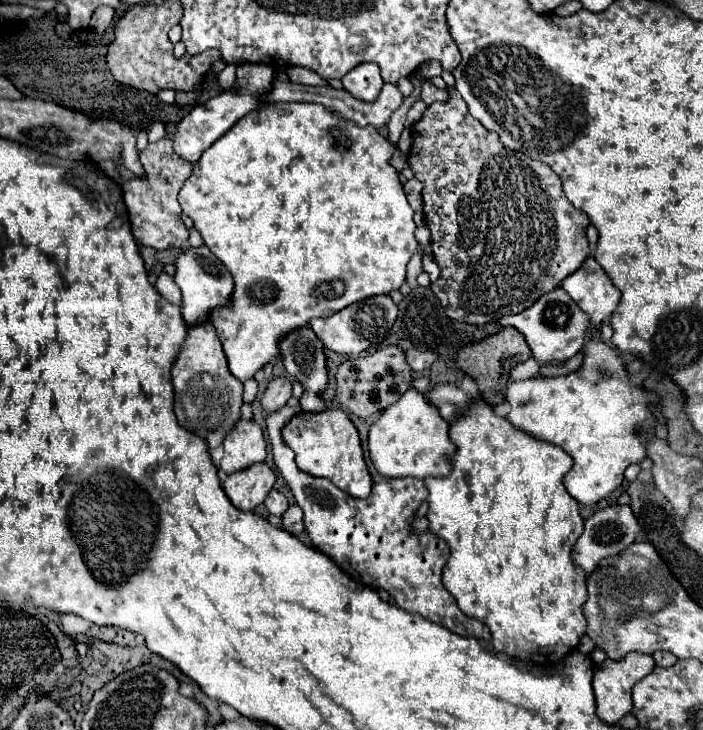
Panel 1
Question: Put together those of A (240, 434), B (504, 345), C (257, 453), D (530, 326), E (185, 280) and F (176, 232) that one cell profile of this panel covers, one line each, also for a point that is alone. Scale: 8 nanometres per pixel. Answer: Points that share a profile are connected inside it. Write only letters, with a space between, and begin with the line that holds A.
A C
B
D
E
F

